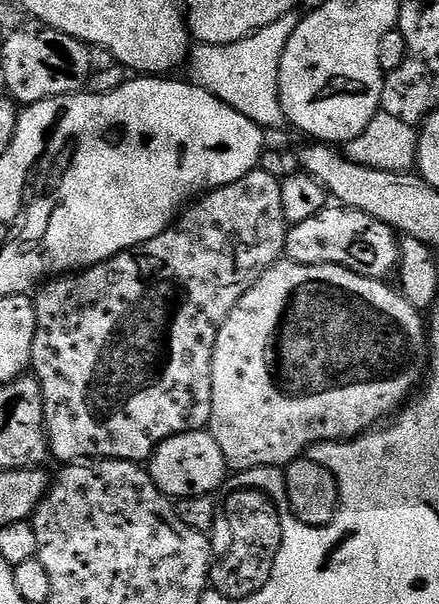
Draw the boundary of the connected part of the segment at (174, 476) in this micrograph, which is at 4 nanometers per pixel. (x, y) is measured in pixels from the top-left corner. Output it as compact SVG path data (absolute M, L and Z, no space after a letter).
M206 430L185 432L165 440L150 457L148 471L157 488L175 501L217 493L228 479L224 454L220 454L220 446L216 446Z

